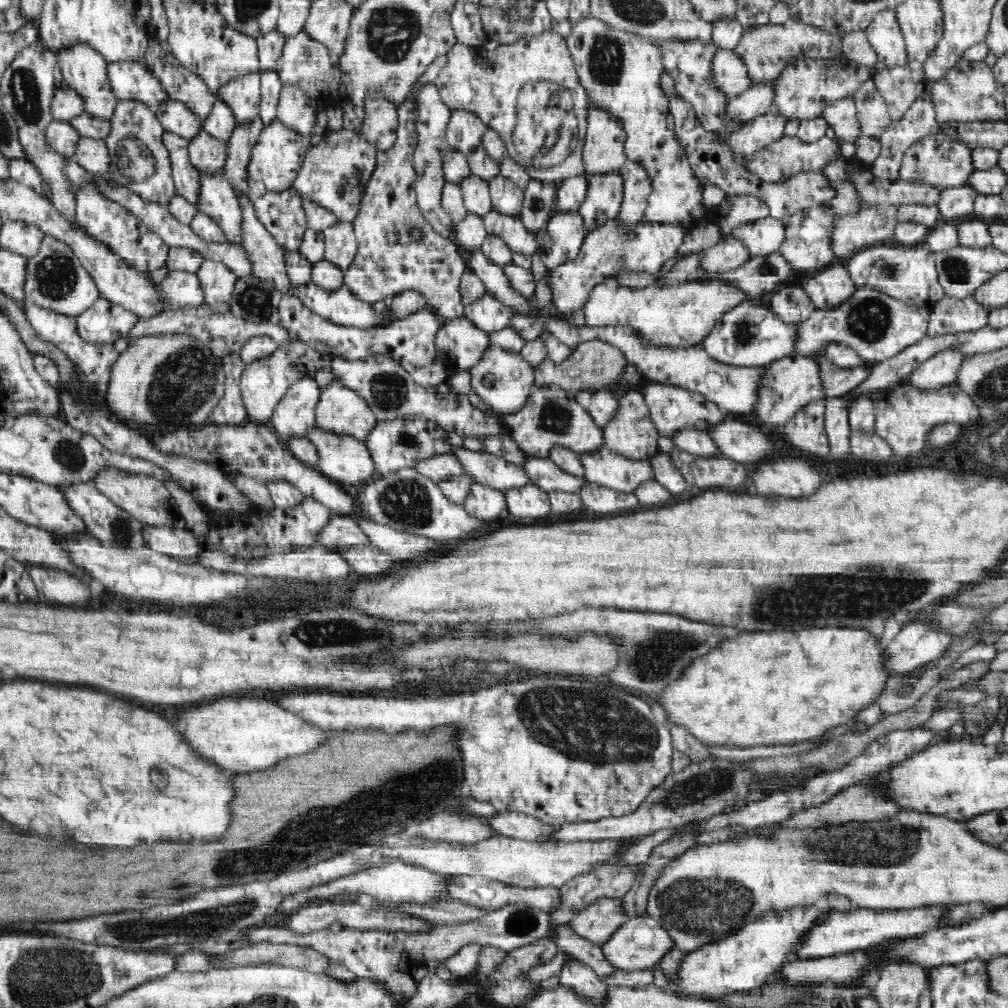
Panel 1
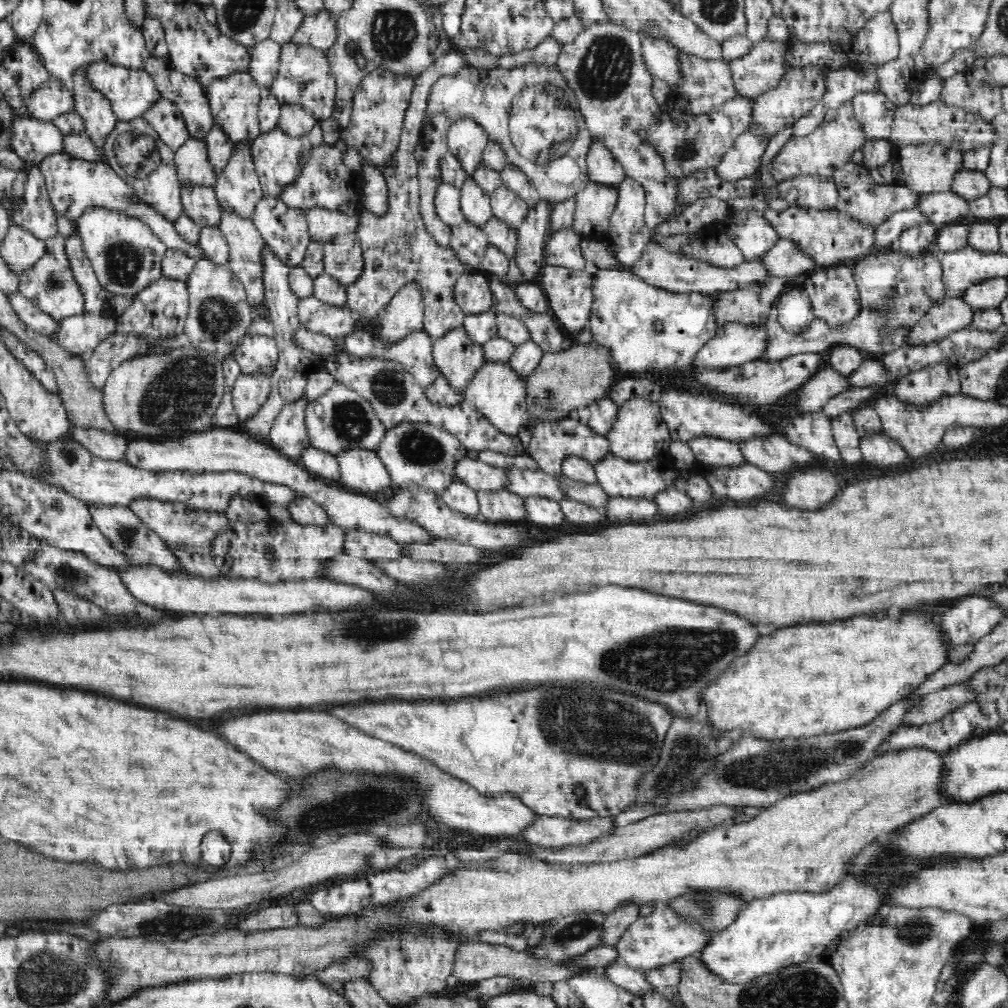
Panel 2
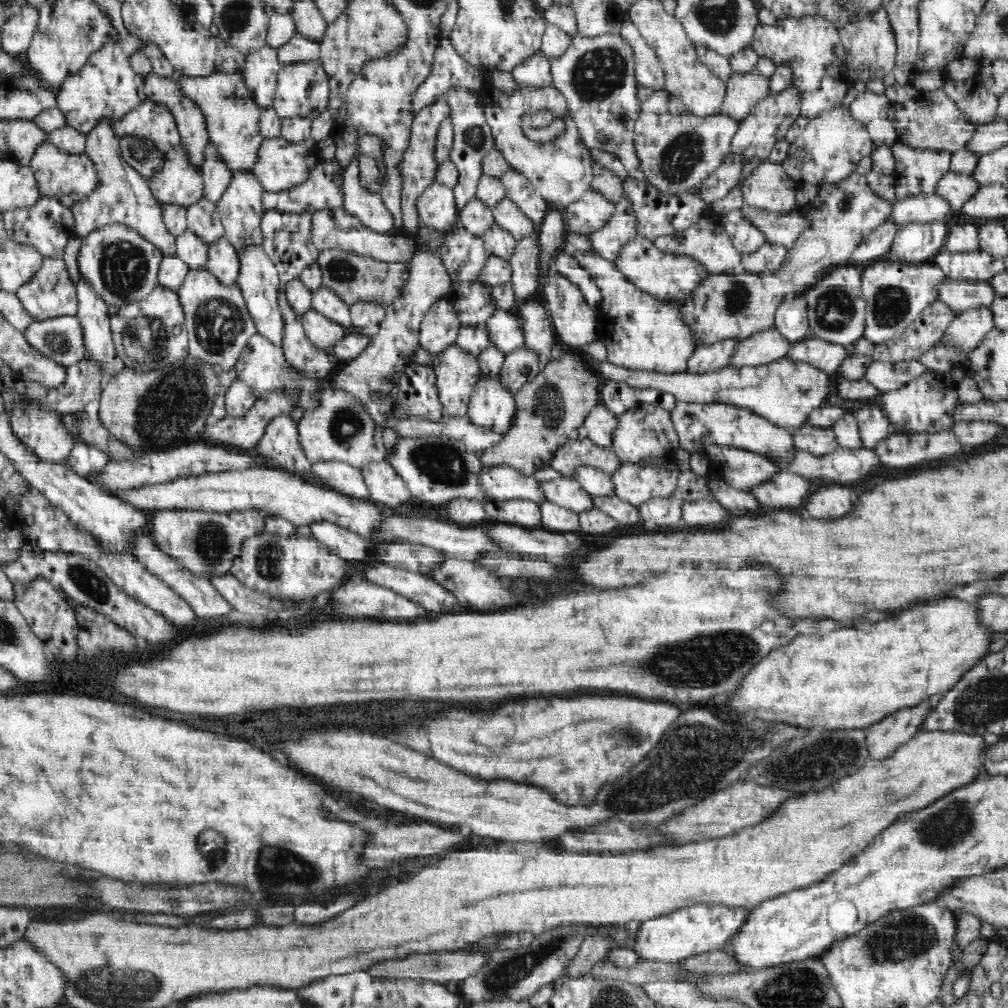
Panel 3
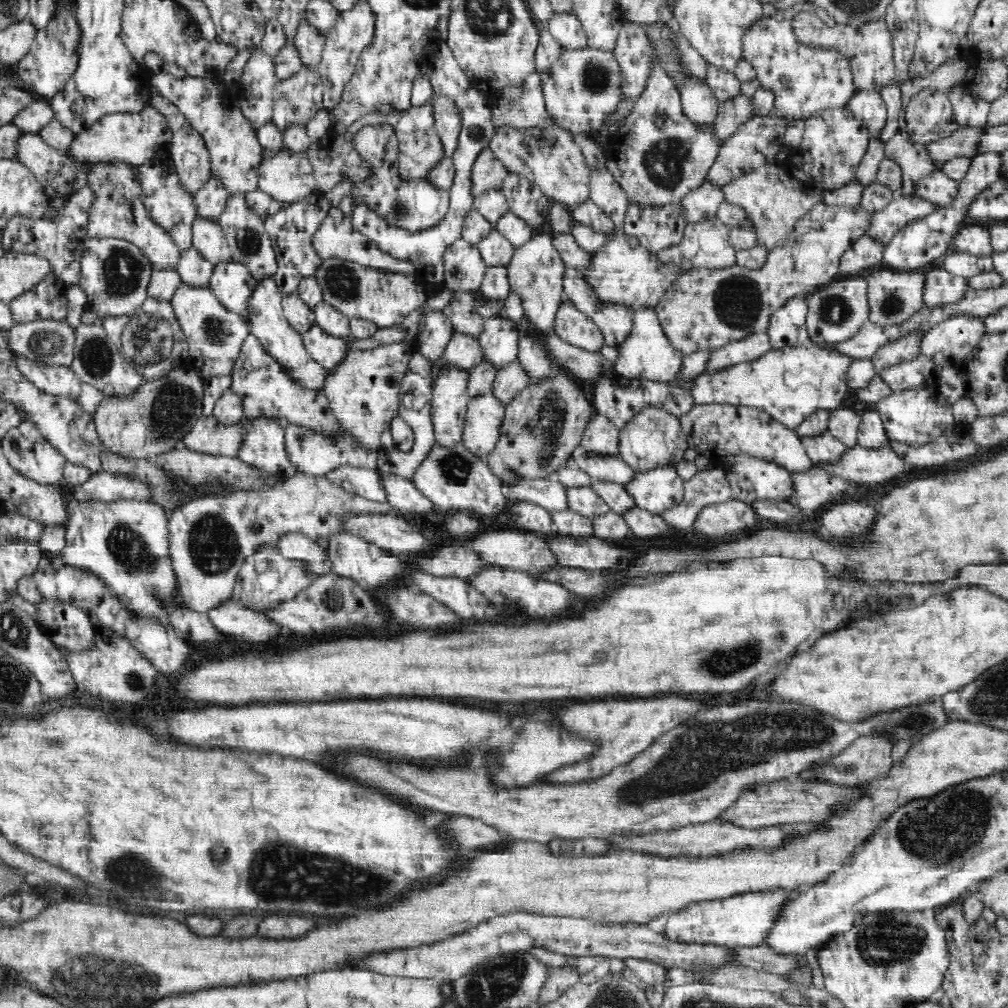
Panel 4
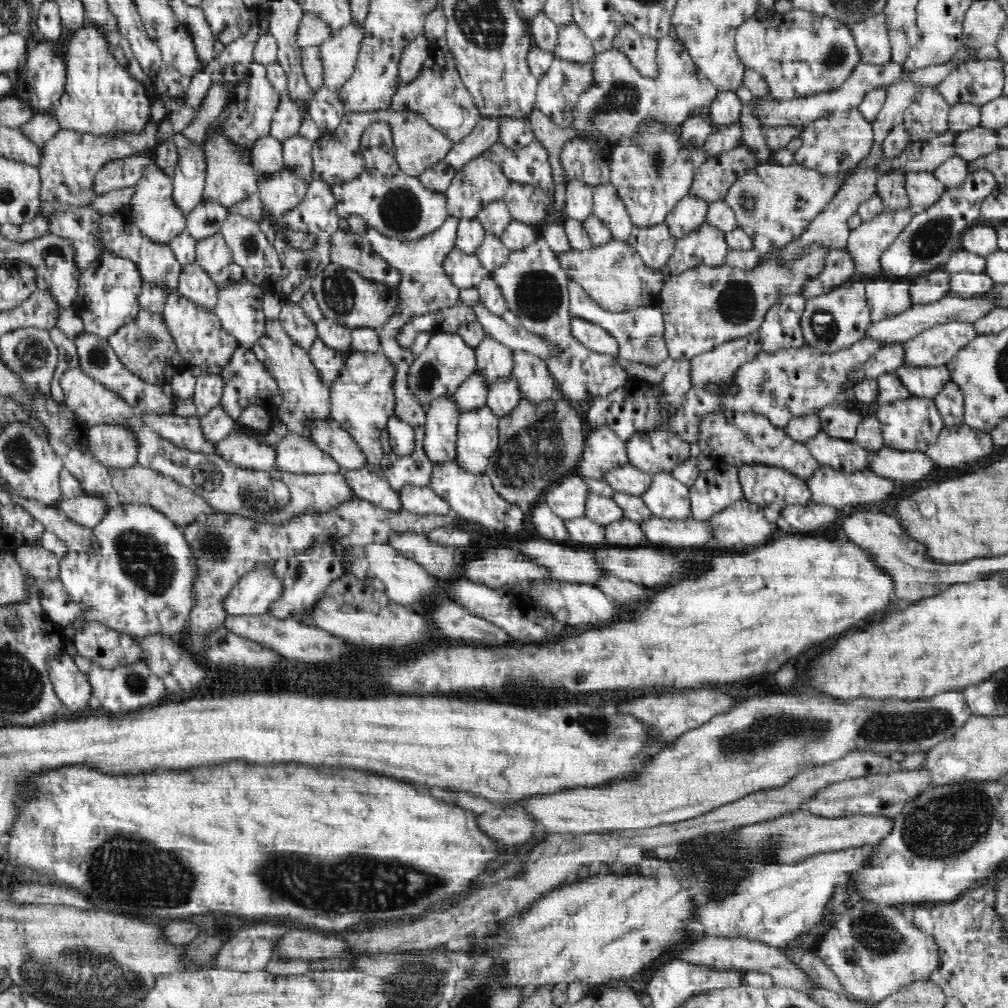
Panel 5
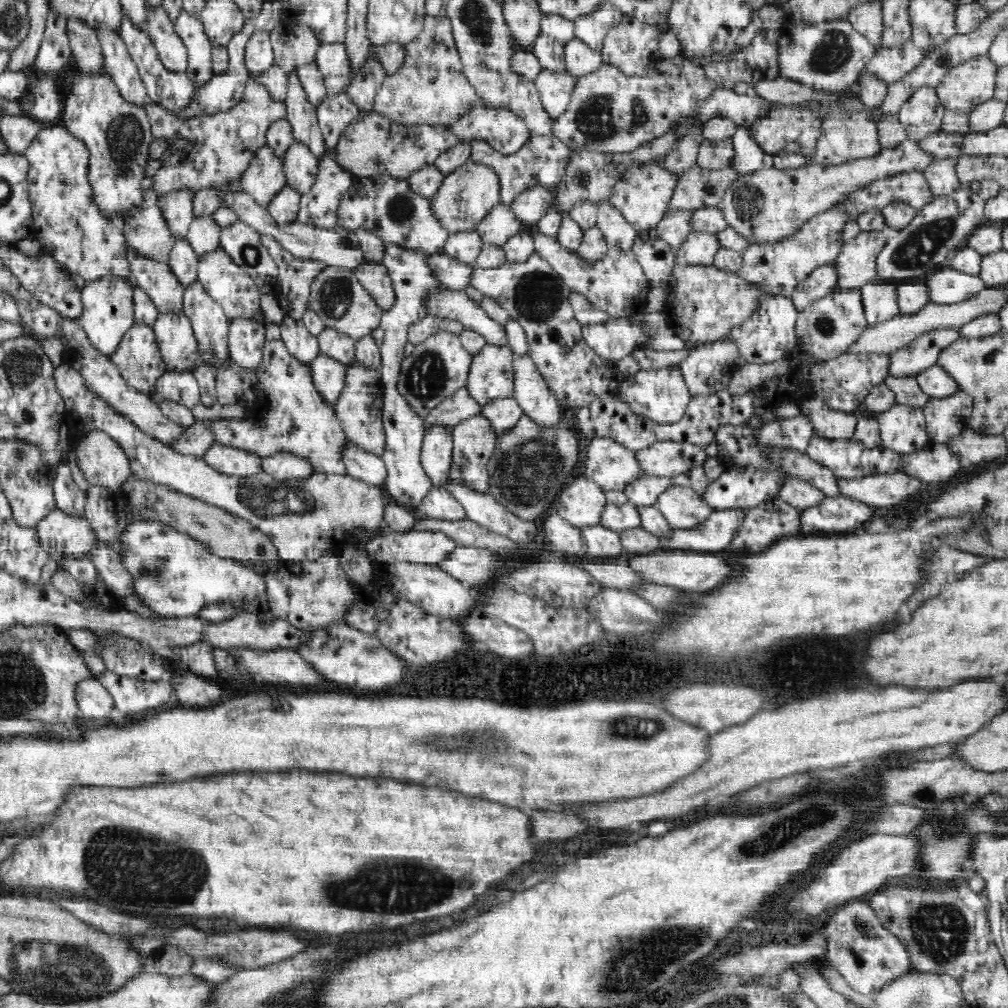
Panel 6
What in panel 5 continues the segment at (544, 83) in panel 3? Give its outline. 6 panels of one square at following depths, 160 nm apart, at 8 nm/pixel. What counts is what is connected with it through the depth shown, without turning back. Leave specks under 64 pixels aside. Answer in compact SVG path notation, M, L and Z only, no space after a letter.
M484 117L477 125L458 142L453 143L442 163L455 169L481 154L497 142L497 117Z

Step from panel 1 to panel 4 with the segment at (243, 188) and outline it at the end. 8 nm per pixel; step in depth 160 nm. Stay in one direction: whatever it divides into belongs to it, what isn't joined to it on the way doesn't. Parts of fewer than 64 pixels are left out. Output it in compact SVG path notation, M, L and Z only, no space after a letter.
M245 194L229 196L218 223L232 250L233 260L246 266L255 281L260 283L265 279L274 279L279 267L263 219L255 215L245 204Z

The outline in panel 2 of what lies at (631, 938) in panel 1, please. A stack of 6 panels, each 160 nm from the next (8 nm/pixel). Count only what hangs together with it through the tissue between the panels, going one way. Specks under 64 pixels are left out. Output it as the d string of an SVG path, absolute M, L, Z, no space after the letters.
M668 906L657 908L650 916L639 916L618 940L616 949L620 953L620 962L633 969L648 971L702 953L702 950L710 944L712 937L705 924L694 923Z

